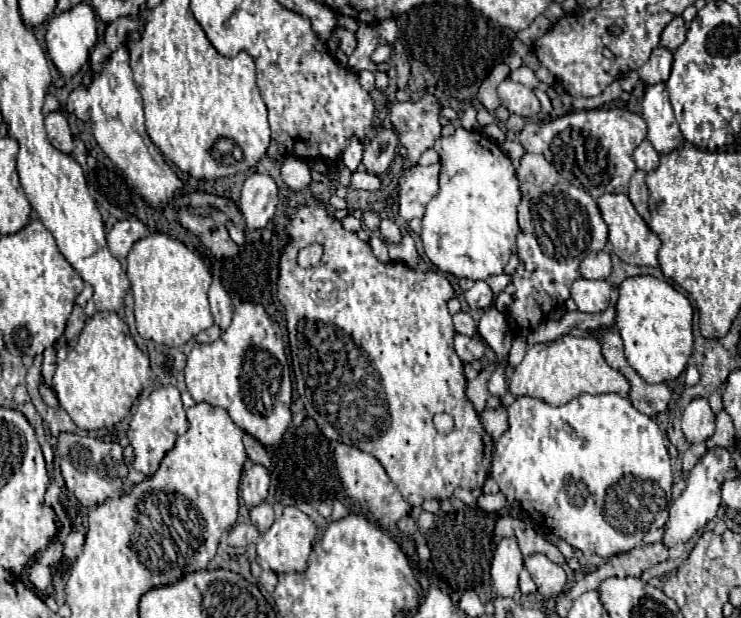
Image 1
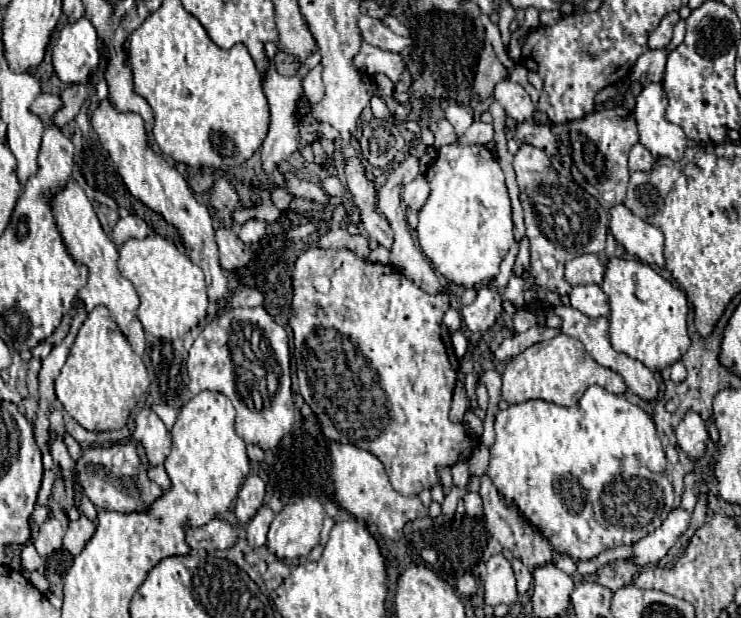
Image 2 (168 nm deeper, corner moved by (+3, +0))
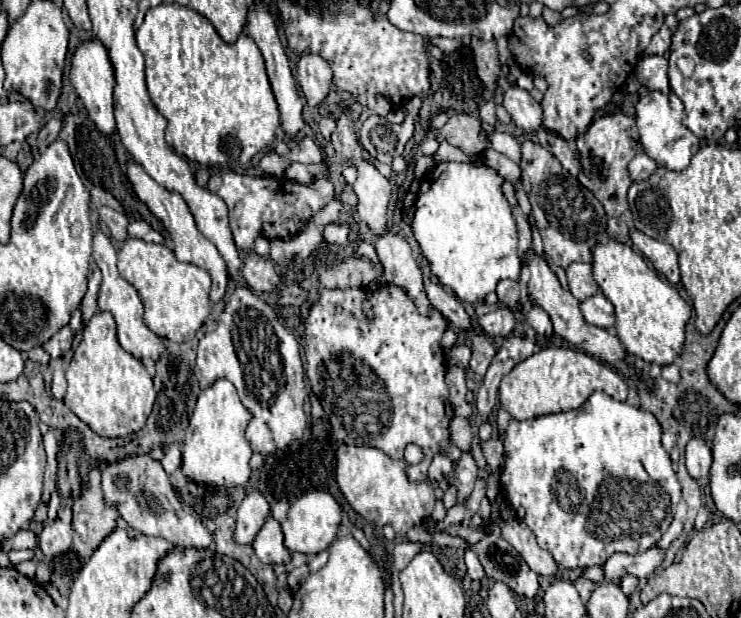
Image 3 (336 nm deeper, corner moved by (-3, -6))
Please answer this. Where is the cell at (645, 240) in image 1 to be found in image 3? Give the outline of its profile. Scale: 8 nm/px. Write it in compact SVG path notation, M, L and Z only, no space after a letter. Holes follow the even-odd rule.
M631 230L629 232L631 236L631 242L639 248L639 252L653 262L655 270L661 272L671 284L677 284L679 282L679 264L677 264L677 252L671 244L665 244L665 242L659 242L659 240L653 240L649 238L647 234L639 232L639 230Z

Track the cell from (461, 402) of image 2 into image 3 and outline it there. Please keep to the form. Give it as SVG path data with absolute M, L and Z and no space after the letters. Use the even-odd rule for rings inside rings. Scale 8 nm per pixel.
M455 416L451 426L451 442L461 450L461 452L471 452L471 440L473 440L473 430L471 430L471 422L469 418L461 418Z

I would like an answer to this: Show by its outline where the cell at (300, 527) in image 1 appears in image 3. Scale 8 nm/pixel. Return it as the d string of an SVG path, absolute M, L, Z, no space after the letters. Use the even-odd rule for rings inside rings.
M313 490L301 498L297 498L287 514L287 520L281 524L283 536L285 536L285 546L291 552L301 552L301 554L317 554L325 550L333 538L337 536L341 522L341 506L337 500L323 490Z

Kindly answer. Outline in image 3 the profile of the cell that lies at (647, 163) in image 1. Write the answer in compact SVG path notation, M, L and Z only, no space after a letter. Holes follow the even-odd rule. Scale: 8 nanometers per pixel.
M645 152L635 154L635 158L629 162L629 176L631 176L635 182L647 180L655 170L657 170L655 160L649 158Z

